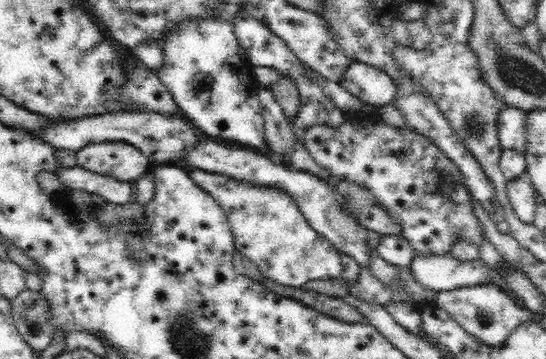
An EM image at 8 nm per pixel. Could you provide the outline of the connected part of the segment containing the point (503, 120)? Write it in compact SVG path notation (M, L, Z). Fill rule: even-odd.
M506 106L497 119L497 136L502 150L515 149L524 155L527 150L527 128L525 128L527 112Z

